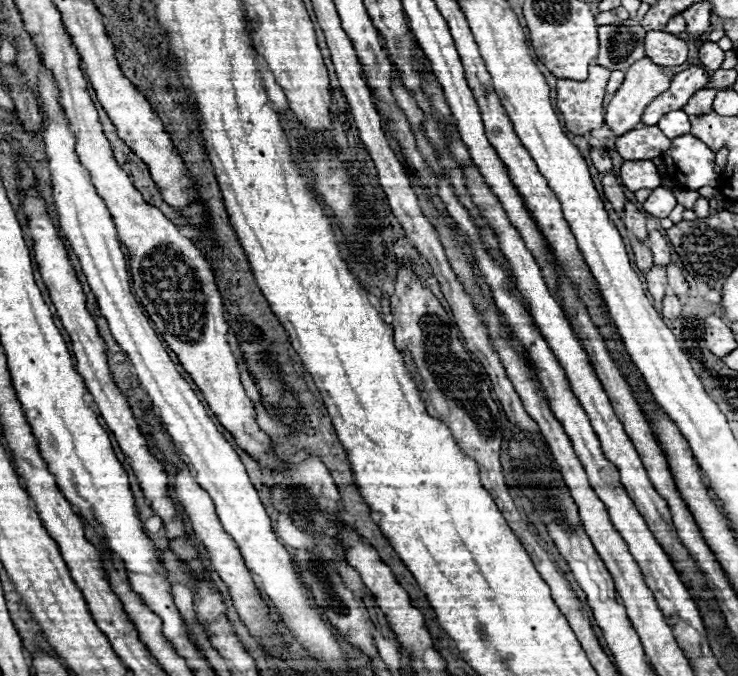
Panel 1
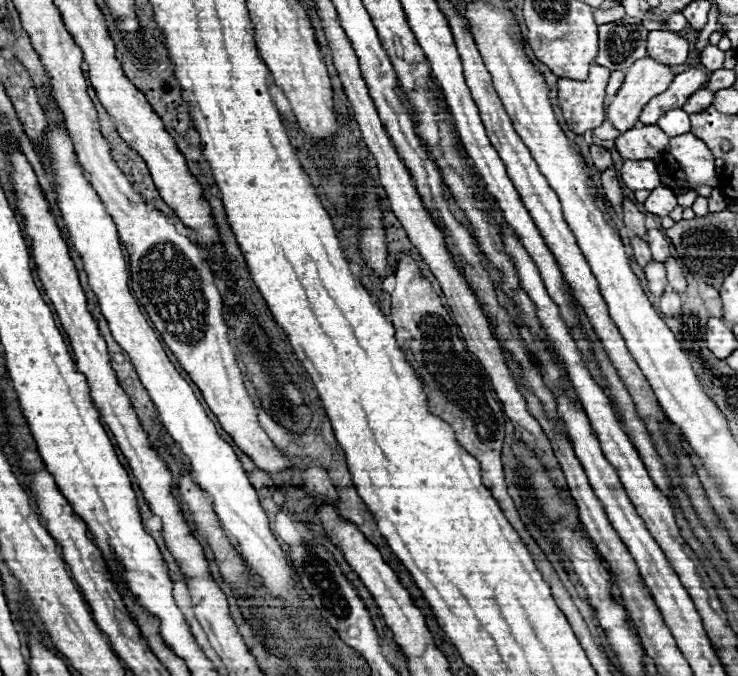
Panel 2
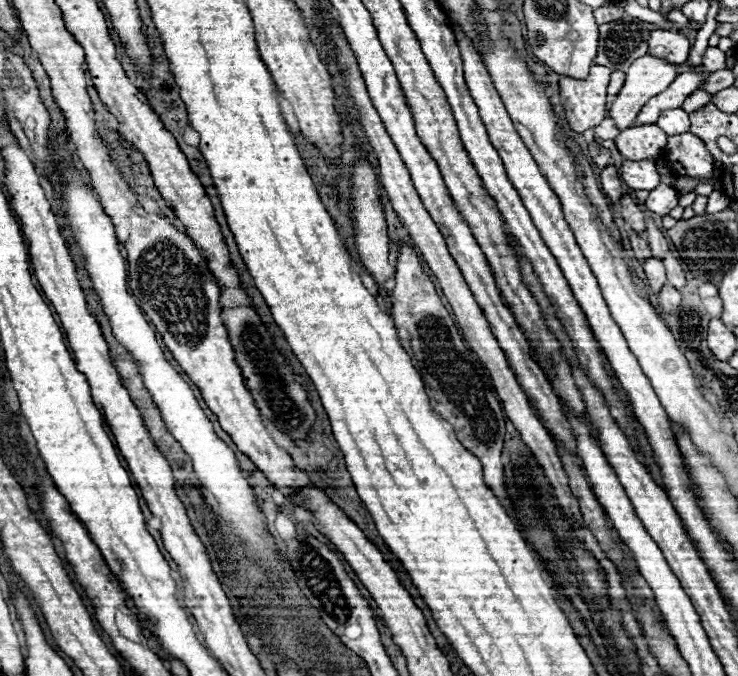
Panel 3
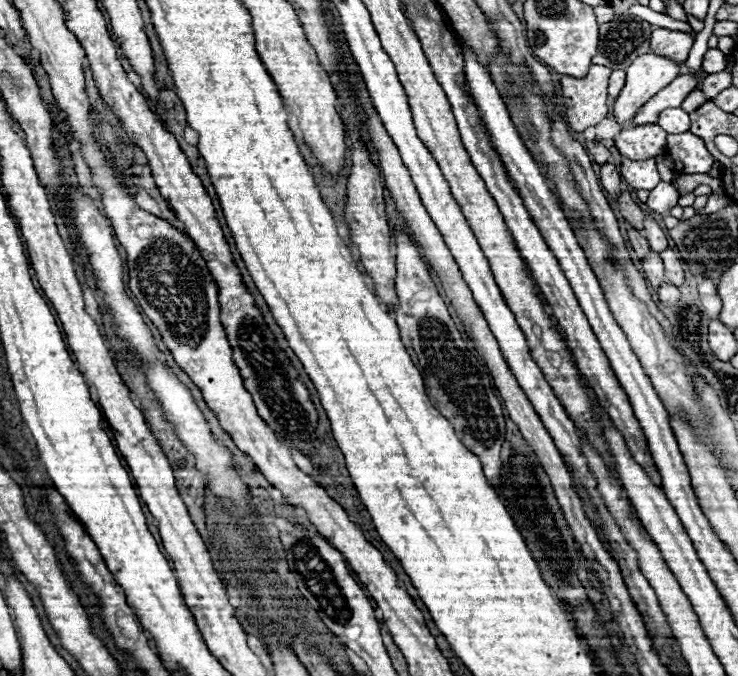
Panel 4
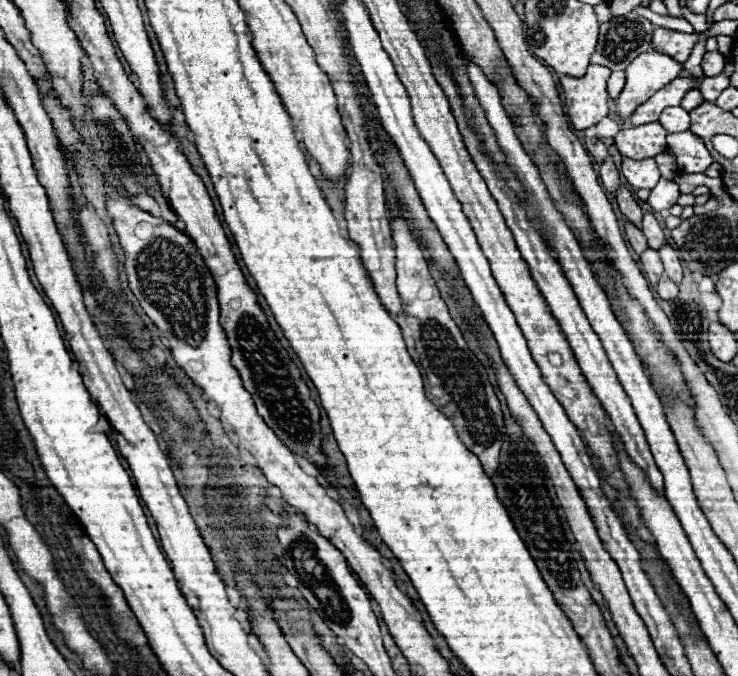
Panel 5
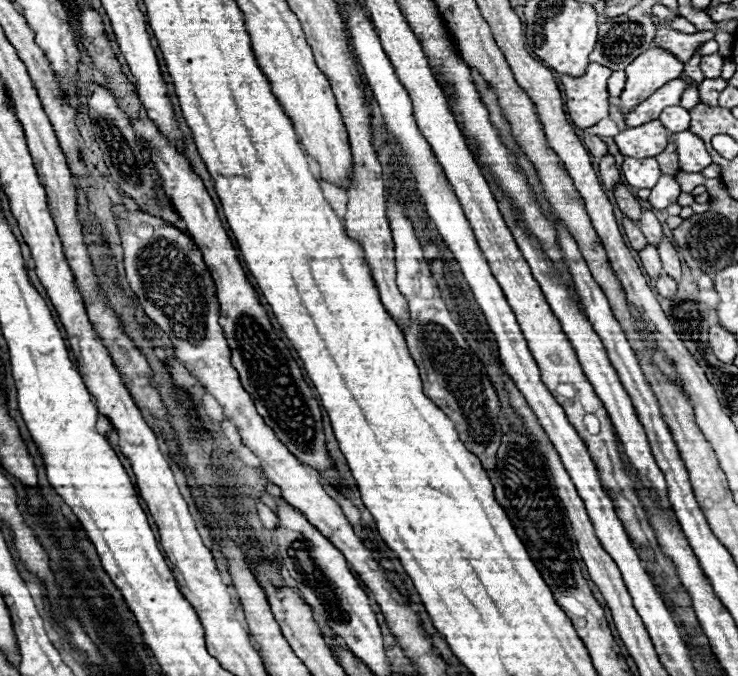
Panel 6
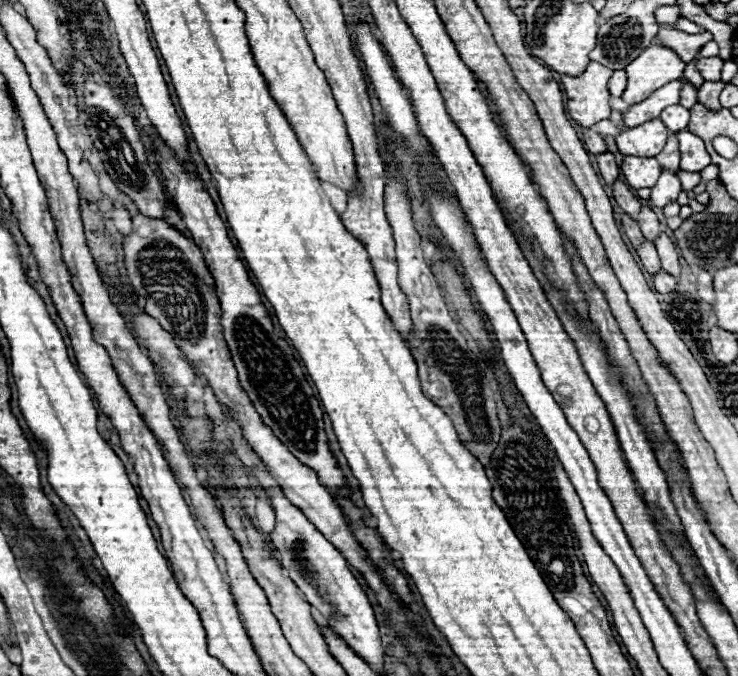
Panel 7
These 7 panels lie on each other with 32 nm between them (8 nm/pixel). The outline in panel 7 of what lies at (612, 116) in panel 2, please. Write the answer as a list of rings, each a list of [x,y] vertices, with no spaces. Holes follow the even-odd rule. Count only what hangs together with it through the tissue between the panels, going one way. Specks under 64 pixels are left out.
[[[652,44],[628,64],[628,84],[622,100],[626,102],[626,106],[646,100],[656,88],[662,88],[672,80],[680,80],[684,68],[686,62],[682,62],[670,48]]]

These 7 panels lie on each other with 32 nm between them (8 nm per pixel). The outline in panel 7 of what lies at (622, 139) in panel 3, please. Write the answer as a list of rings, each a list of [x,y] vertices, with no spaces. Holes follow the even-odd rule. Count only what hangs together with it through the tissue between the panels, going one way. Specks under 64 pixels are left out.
[[[656,118],[636,128],[622,130],[616,136],[616,144],[624,156],[648,158],[662,152],[662,148],[666,146],[666,138],[668,138],[668,128],[662,124],[660,118]]]

